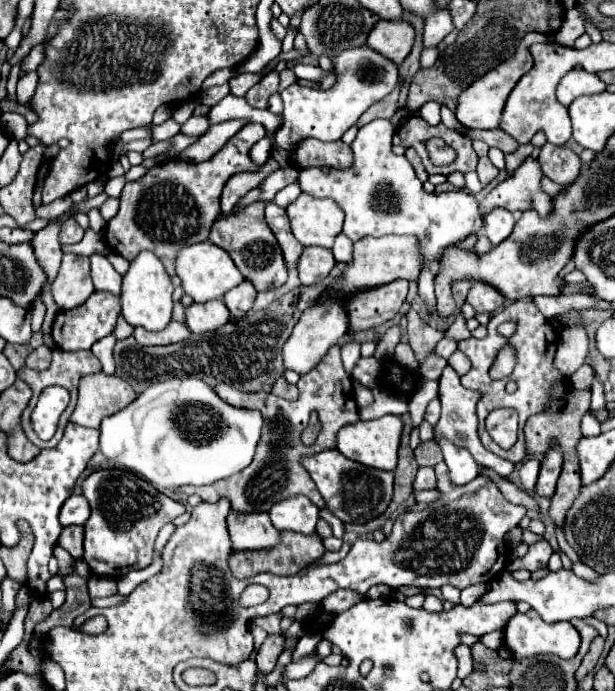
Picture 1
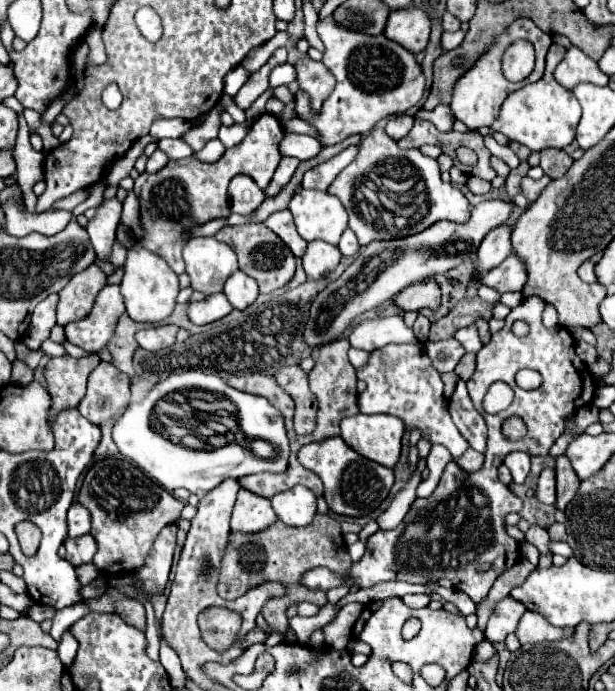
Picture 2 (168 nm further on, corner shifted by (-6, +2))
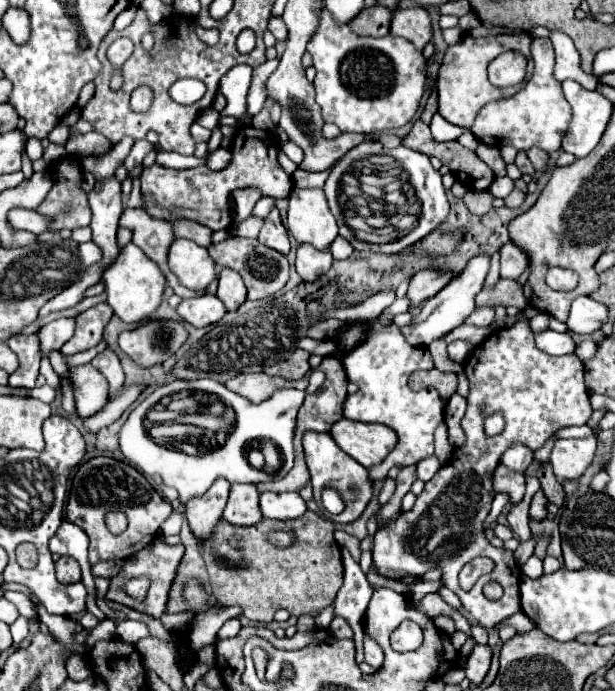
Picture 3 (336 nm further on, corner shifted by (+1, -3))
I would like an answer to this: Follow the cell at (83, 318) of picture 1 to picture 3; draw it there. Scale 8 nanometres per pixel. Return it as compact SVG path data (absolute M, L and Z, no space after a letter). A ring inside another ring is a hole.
M106 302L96 304L96 306L88 308L86 312L82 312L76 318L74 336L62 346L62 354L72 356L72 354L94 348L102 340L104 326L108 324L110 318L112 318L112 310L110 310L110 306Z

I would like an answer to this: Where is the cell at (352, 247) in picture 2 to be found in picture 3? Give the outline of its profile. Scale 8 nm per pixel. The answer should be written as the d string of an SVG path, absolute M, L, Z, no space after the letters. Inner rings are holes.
M338 236L334 242L332 242L332 246L330 246L330 252L332 252L332 256L334 258L348 258L352 252L354 252L354 248L350 246L350 242L348 240L344 240L342 236Z

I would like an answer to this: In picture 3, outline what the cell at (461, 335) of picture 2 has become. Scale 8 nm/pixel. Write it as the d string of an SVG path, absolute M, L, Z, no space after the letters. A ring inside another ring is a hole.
M476 308L470 318L466 320L466 324L476 324L476 326L490 326L494 322L496 314L492 308Z

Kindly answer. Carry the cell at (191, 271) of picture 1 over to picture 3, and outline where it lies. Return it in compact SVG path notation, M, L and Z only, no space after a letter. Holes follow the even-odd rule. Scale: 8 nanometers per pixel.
M176 238L168 250L168 266L178 282L190 290L208 288L216 278L216 264L208 250L186 238Z

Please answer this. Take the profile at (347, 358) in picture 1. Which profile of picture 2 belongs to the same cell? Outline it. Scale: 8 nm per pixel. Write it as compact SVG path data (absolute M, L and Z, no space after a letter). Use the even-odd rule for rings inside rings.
M401 317L365 319L349 335L349 343L355 349L373 351L387 343L417 343L415 333L403 323Z

